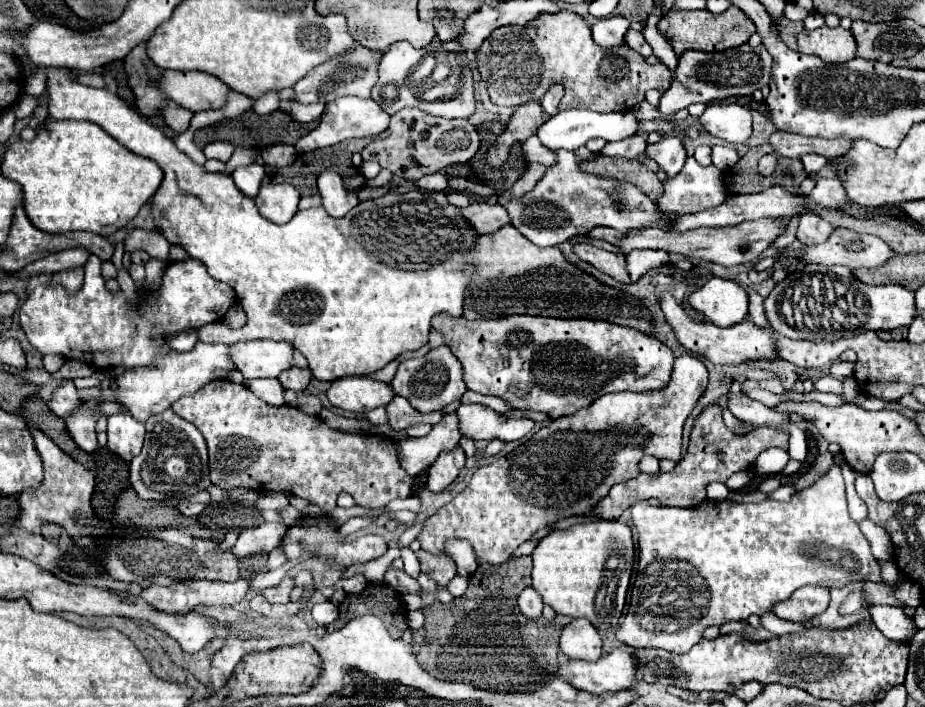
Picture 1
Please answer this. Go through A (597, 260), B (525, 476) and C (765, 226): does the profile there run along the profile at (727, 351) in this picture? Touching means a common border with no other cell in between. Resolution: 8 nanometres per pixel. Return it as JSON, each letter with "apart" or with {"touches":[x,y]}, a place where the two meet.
{"A":"apart","B":{"touches":[697,355]},"C":"apart"}

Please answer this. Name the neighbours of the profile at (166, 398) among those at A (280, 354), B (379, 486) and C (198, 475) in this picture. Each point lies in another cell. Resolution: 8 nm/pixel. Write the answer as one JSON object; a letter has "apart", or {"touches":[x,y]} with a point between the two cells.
{"A":{"touches":[230,357]},"B":{"touches":[196,390]},"C":{"touches":[159,412]}}

